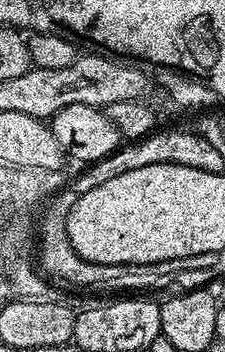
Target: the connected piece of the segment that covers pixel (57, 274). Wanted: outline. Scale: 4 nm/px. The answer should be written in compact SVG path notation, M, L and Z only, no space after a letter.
M68 187L59 189L49 198L48 204L41 210L41 213L43 212L42 217L40 213L40 220L36 225L36 261L41 272L51 282L61 283L63 286L71 285L74 289L95 289L98 293L110 293L106 295L122 295L126 293L122 285L154 285L154 281L166 281L166 277L170 277L170 273L178 273L178 269L188 269L190 272L201 271L198 268L198 261L190 261L187 257L172 259L174 265L165 265L164 263L156 263L155 265L97 265L80 255L76 255L66 230L66 220L74 206L74 199L75 197Z

